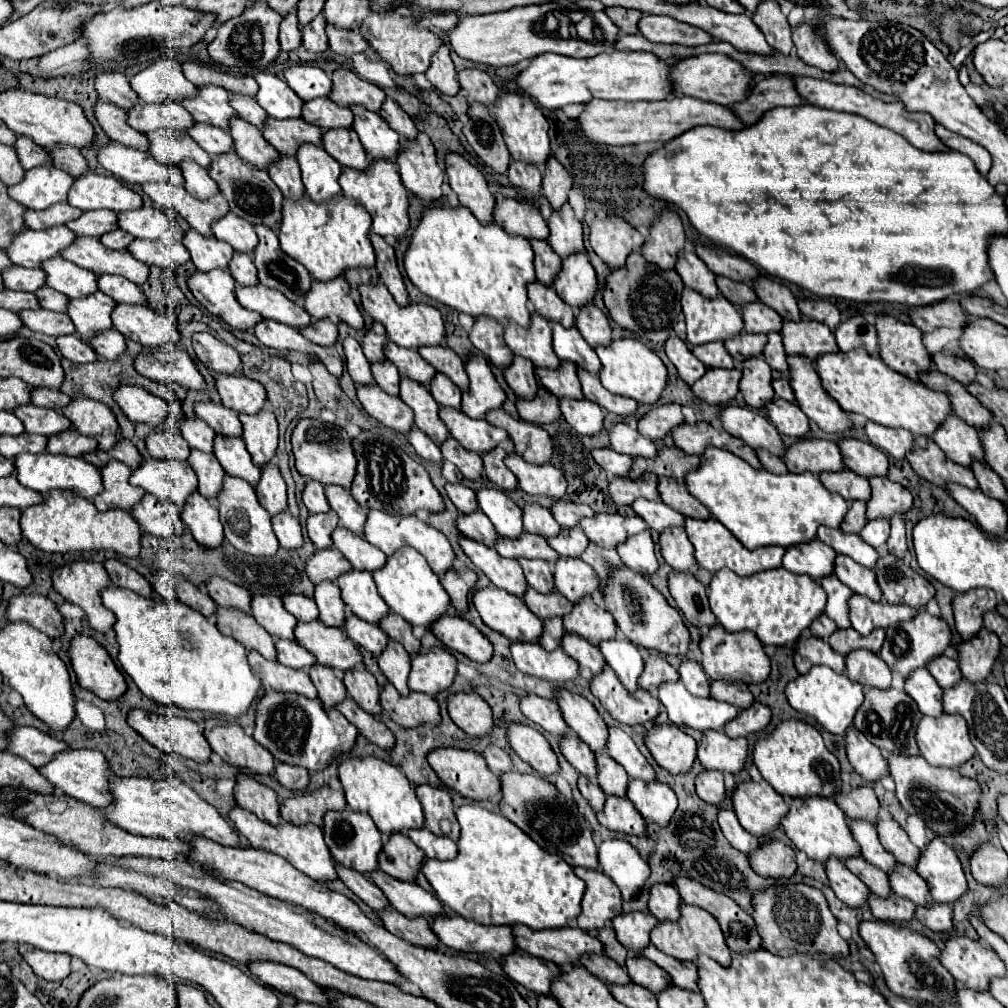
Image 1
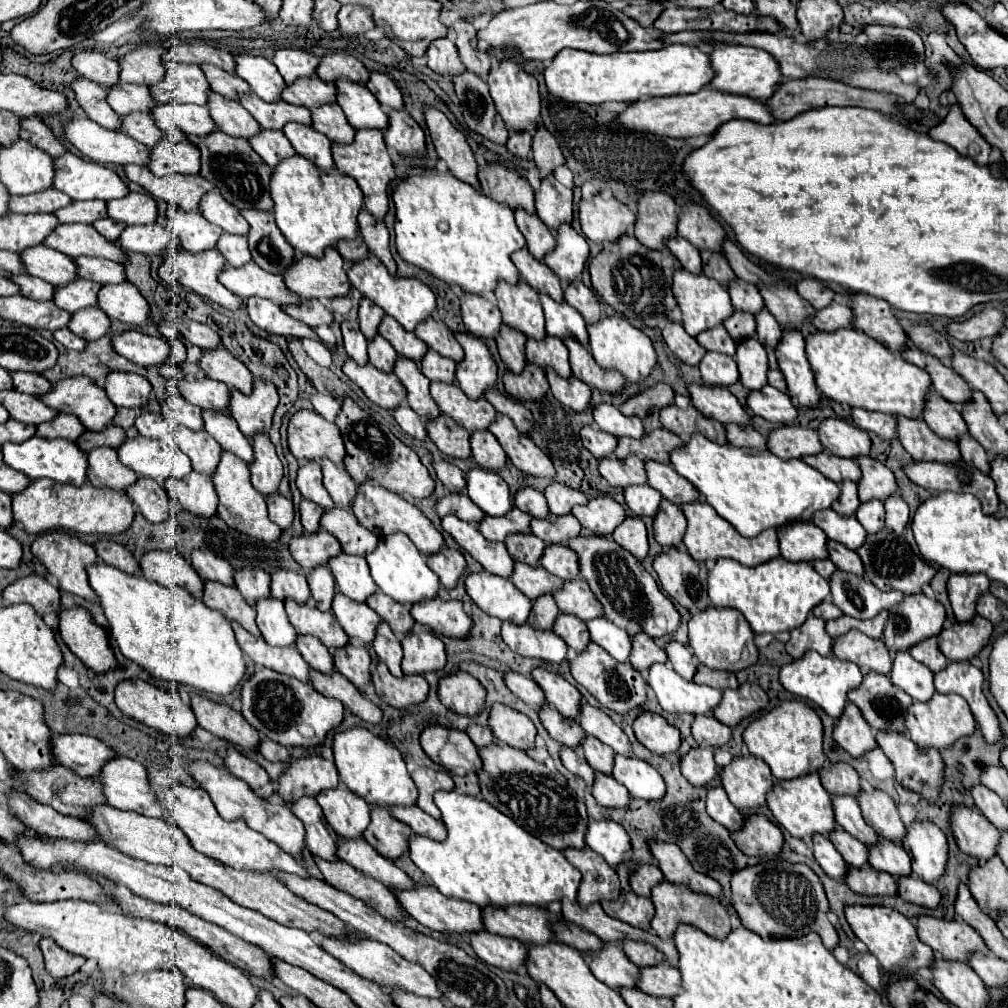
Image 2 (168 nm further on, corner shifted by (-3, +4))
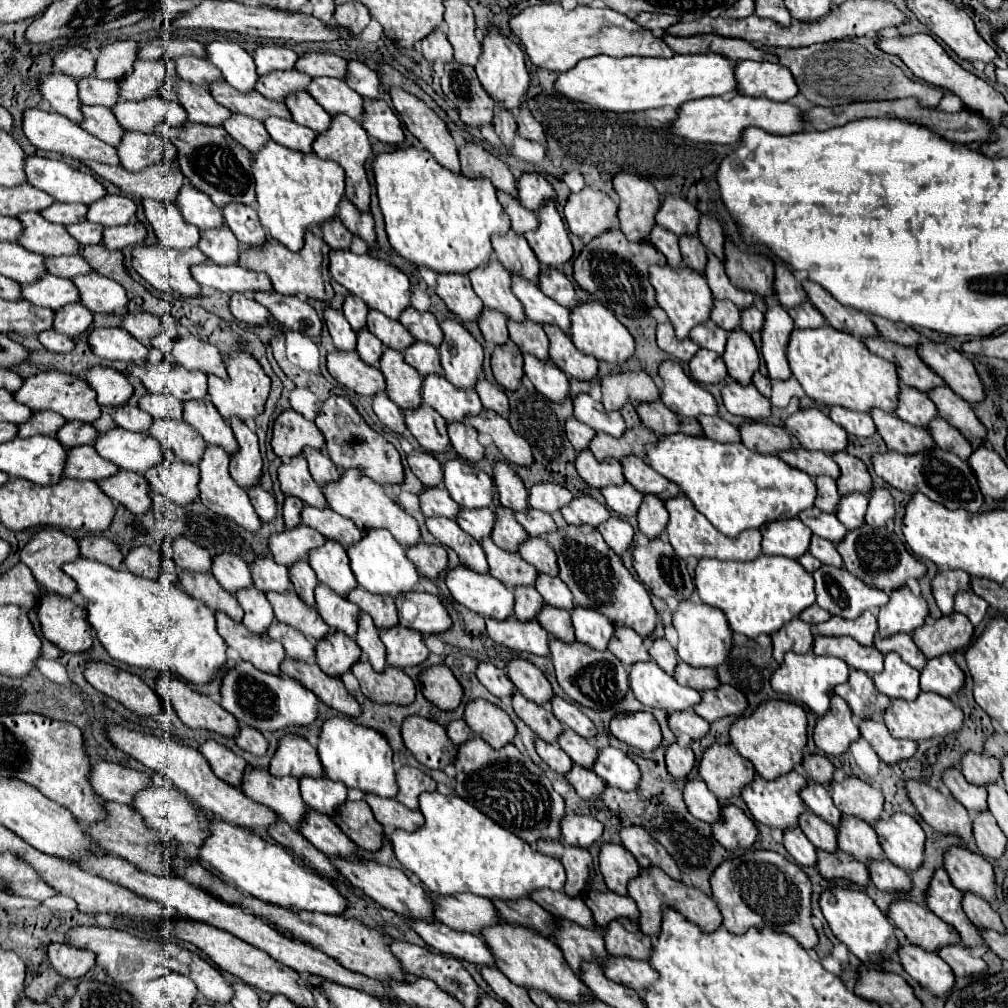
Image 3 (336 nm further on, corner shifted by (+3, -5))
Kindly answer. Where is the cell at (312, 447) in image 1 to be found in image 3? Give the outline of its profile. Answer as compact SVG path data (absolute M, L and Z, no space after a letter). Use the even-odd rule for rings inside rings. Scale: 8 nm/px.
M286 409L274 421L270 445L280 459L292 459L300 455L306 445L320 449L324 445L324 437L320 435L320 429L316 429L314 421L304 419L292 409Z

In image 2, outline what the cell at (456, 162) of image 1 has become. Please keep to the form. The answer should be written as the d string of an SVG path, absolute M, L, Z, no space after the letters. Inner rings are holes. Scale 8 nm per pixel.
M436 108L426 110L426 124L430 130L432 144L440 156L448 164L448 170L462 182L480 190L478 184L478 164L466 142L466 136L458 132L450 120Z

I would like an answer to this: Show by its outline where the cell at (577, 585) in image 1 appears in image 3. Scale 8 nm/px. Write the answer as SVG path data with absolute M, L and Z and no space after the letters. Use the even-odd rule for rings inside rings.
M528 537L520 549L518 549L520 557L524 561L528 561L530 565L536 567L538 573L548 573L552 577L558 575L558 565L556 565L556 553L552 551L552 547L548 545L546 539L536 539L536 537Z

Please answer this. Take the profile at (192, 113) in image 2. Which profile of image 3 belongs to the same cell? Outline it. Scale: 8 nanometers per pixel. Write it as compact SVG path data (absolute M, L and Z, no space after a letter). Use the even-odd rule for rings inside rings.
M148 97L144 101L118 101L112 107L114 117L124 129L136 129L152 133L162 121L170 121L174 127L186 123L186 111L178 103L170 103L162 97Z

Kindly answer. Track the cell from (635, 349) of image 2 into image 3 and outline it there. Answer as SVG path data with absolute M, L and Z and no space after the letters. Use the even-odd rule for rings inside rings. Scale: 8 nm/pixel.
M580 301L574 309L570 309L570 339L578 351L602 361L624 363L630 355L634 355L634 337L600 301Z

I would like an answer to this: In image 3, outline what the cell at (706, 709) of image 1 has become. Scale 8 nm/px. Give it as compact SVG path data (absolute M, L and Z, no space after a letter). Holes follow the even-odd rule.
M638 661L630 667L630 689L636 699L648 707L660 707L668 713L692 709L700 703L700 693L678 685L654 661Z

